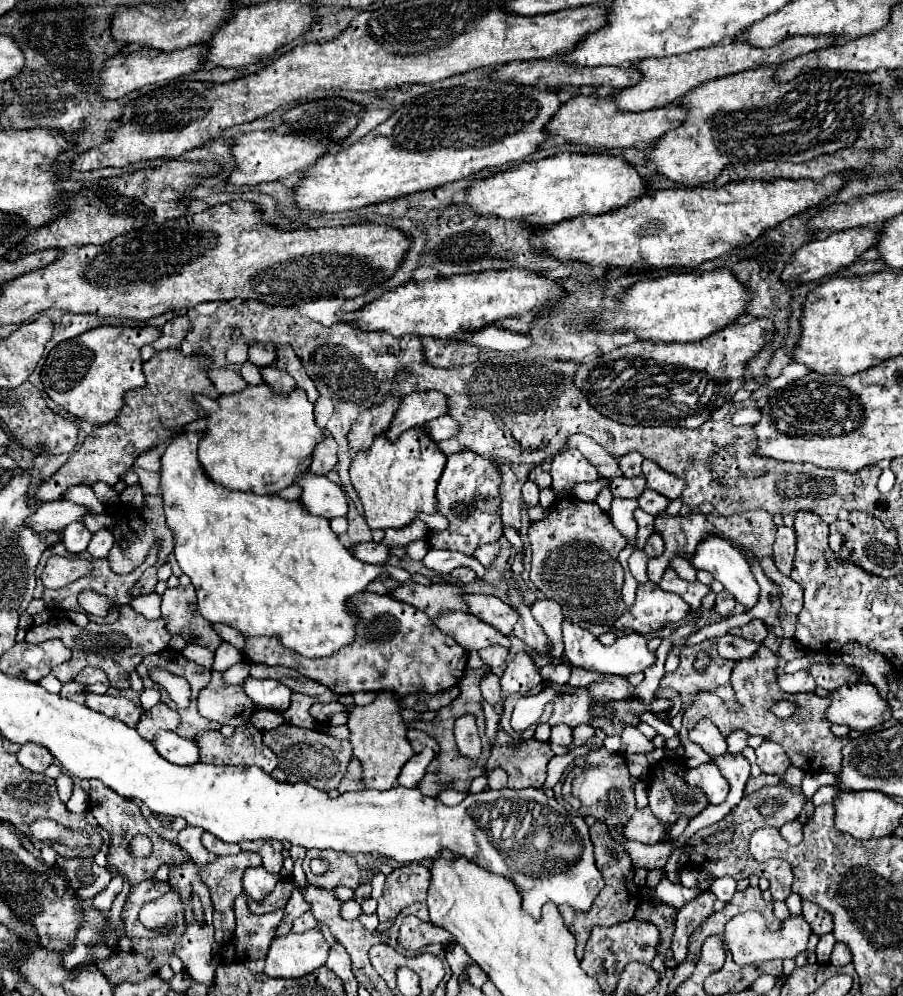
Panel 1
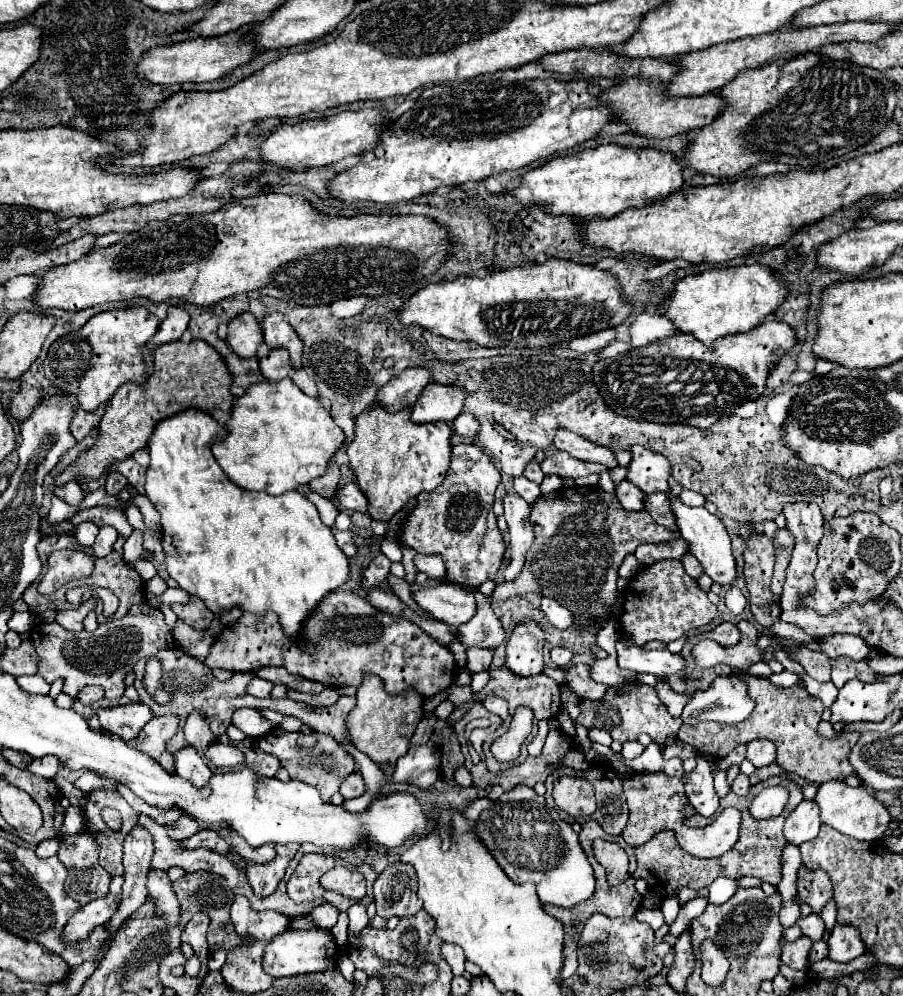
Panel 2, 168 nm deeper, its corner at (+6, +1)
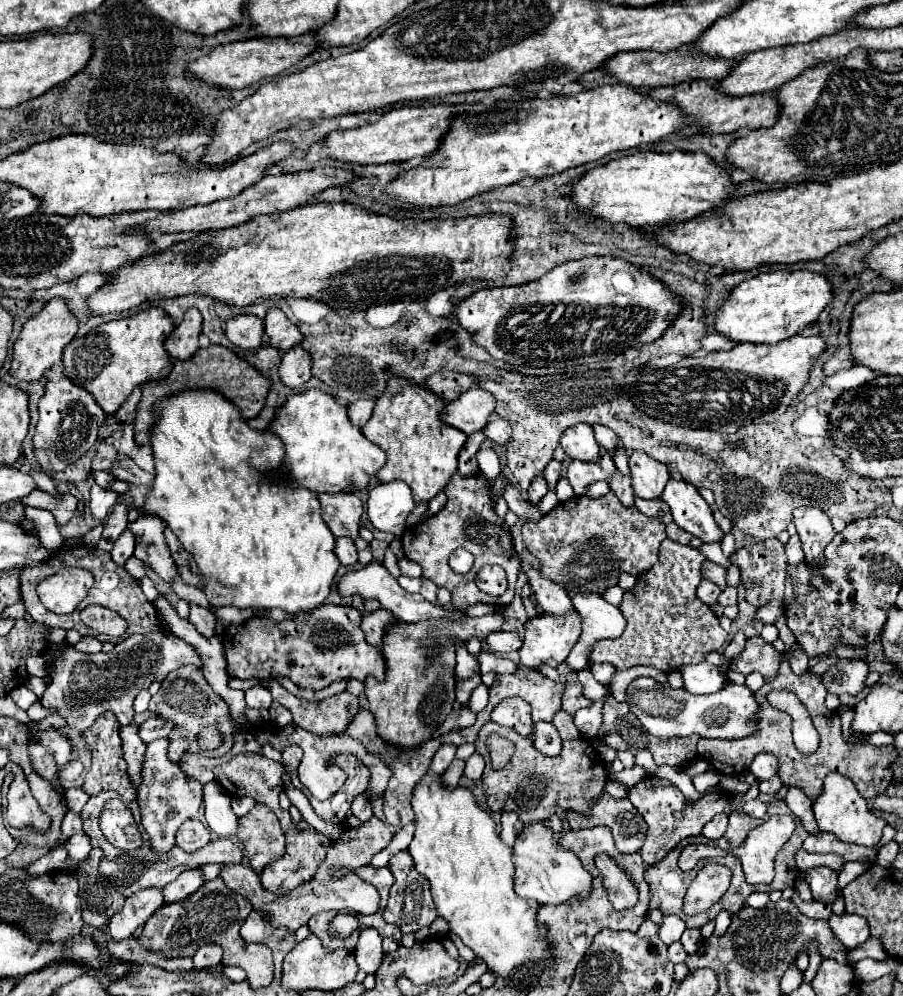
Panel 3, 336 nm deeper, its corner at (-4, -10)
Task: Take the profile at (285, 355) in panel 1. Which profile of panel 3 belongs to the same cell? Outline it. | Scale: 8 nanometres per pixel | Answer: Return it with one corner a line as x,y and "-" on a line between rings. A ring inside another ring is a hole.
272,307
264,319
264,329
268,345
278,349
278,351
288,351
294,345
302,345
304,335
298,331
298,327
276,307

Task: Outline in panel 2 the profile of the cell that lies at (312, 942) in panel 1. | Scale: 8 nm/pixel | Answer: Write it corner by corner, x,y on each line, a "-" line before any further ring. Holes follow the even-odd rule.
288,928
280,936
276,936
264,950
264,972
274,978
296,976
296,974
306,974
306,972
324,972
324,970
334,968
336,962
338,962
338,946
330,930
292,930

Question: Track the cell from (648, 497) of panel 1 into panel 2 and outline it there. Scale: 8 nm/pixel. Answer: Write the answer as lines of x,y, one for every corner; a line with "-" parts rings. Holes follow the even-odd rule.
622,480
616,490
614,490
616,498
620,500
620,504
626,508
626,510
642,510
644,508
644,494
640,492
640,488
636,488
634,484
630,484
628,480

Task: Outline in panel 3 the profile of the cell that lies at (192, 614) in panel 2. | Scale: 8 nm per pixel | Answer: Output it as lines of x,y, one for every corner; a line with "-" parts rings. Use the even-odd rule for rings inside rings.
190,605
190,615
188,621
204,635
204,637
212,637
214,635
214,627
216,627
216,617
212,615
212,611
202,609
198,605

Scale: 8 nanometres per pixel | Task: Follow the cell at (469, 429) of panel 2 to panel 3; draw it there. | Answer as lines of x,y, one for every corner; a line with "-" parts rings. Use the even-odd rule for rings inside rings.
492,419
484,429
482,429
484,437
490,439
492,443
498,443
498,445
504,445
508,439
510,439
510,427
504,419

